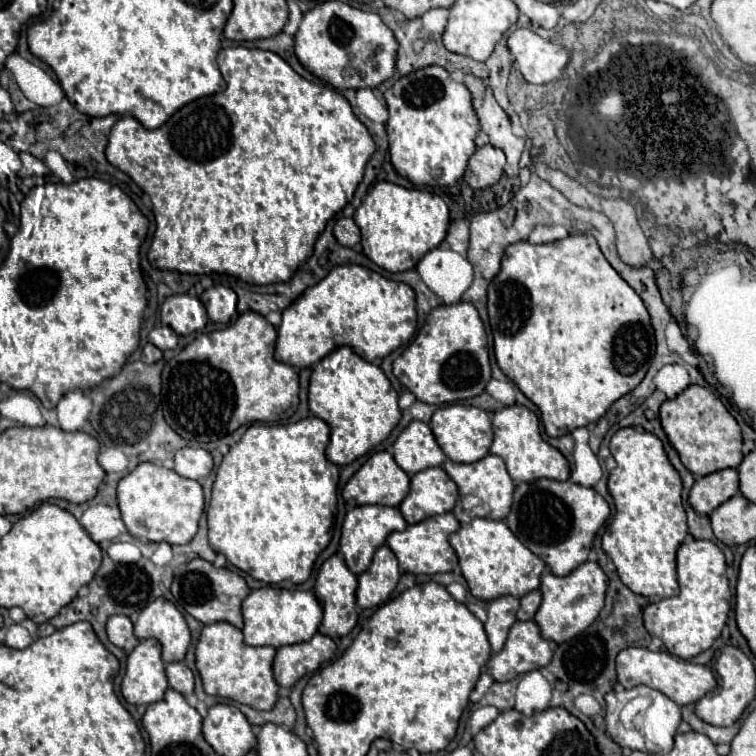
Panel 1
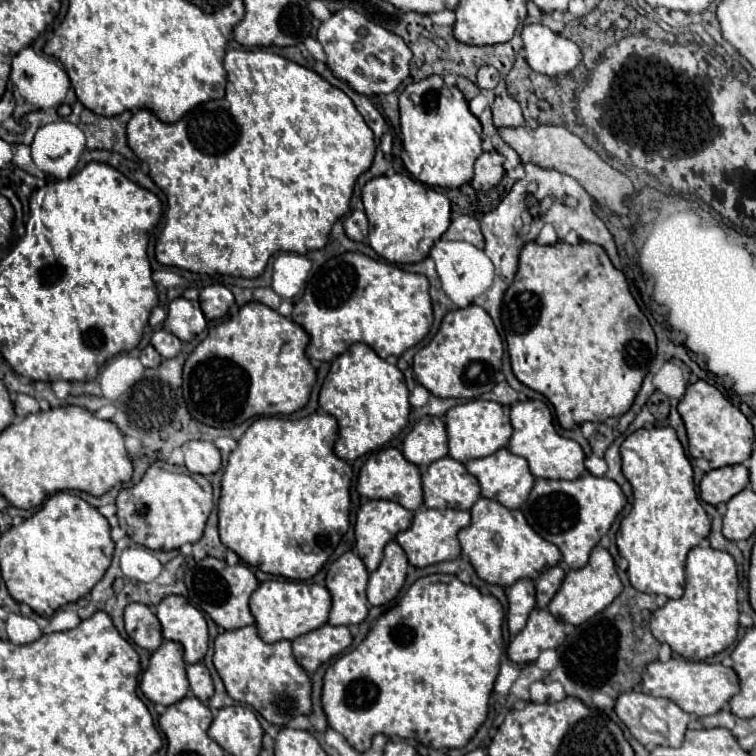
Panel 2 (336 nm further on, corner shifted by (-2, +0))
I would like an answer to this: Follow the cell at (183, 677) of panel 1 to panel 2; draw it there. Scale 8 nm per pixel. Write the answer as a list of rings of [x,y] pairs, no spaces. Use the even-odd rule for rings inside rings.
[[[198,662],[198,664],[188,664],[186,672],[190,680],[190,690],[194,692],[194,696],[202,702],[210,700],[210,696],[214,694],[214,684],[208,668],[202,662]]]

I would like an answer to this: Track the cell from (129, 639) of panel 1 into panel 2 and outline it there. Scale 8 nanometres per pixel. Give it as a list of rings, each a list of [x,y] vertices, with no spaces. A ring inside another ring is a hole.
[[[128,604],[124,612],[124,624],[128,636],[142,648],[146,650],[156,650],[162,644],[162,632],[160,632],[160,622],[156,614],[150,612],[146,604]]]

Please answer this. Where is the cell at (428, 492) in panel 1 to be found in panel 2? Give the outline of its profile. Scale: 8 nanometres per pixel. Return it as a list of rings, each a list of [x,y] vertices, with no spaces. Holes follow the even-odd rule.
[[[450,456],[440,458],[428,466],[422,476],[424,506],[428,508],[458,508],[470,510],[480,498],[478,480],[466,466]]]

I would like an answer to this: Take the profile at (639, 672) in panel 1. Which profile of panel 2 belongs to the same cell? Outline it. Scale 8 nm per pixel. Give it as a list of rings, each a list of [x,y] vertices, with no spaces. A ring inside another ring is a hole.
[[[672,658],[668,662],[650,662],[642,672],[642,692],[658,698],[668,698],[678,704],[684,712],[704,718],[720,712],[732,696],[740,692],[738,674],[722,664],[692,662],[684,658]]]

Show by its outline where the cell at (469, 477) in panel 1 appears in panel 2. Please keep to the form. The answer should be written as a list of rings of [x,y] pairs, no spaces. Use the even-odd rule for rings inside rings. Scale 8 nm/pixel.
[[[502,448],[496,454],[490,454],[490,456],[484,456],[484,458],[468,460],[466,468],[472,476],[478,478],[484,498],[498,500],[502,506],[506,506],[510,510],[520,508],[526,502],[526,496],[530,494],[530,488],[534,486],[534,476],[530,474],[528,462],[522,456],[512,454],[508,448]]]

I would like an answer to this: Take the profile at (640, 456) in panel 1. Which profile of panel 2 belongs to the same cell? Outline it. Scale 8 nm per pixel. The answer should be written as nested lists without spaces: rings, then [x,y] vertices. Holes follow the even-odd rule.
[[[672,426],[636,430],[622,442],[620,454],[622,472],[634,490],[632,510],[620,522],[616,538],[620,554],[630,564],[630,584],[644,594],[680,598],[686,586],[686,556],[710,534],[710,518],[696,496],[692,464]]]

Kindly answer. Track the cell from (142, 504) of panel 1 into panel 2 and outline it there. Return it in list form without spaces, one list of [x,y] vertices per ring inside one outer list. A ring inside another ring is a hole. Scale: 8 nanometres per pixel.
[[[154,462],[144,478],[132,486],[120,490],[116,496],[120,528],[140,546],[150,550],[176,550],[186,542],[198,542],[202,538],[206,520],[212,512],[212,484],[200,474],[170,472],[166,462]]]

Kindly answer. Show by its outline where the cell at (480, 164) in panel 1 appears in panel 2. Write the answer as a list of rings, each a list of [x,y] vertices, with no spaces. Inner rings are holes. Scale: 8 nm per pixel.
[[[484,152],[474,164],[472,186],[476,190],[492,190],[504,176],[504,156],[498,152]]]

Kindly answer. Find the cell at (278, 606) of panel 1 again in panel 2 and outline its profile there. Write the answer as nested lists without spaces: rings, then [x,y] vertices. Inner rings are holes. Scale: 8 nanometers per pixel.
[[[268,580],[254,590],[250,598],[250,610],[256,618],[256,626],[264,642],[294,640],[296,636],[316,630],[328,622],[330,592],[326,592],[326,586],[308,584],[308,582]]]

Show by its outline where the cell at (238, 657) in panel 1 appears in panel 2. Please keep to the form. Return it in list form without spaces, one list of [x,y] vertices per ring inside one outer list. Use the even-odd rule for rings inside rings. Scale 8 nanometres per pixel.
[[[256,626],[222,632],[214,640],[214,666],[230,698],[250,704],[270,724],[286,726],[296,716],[312,714],[312,680],[296,662],[290,640],[268,644],[258,636]]]

